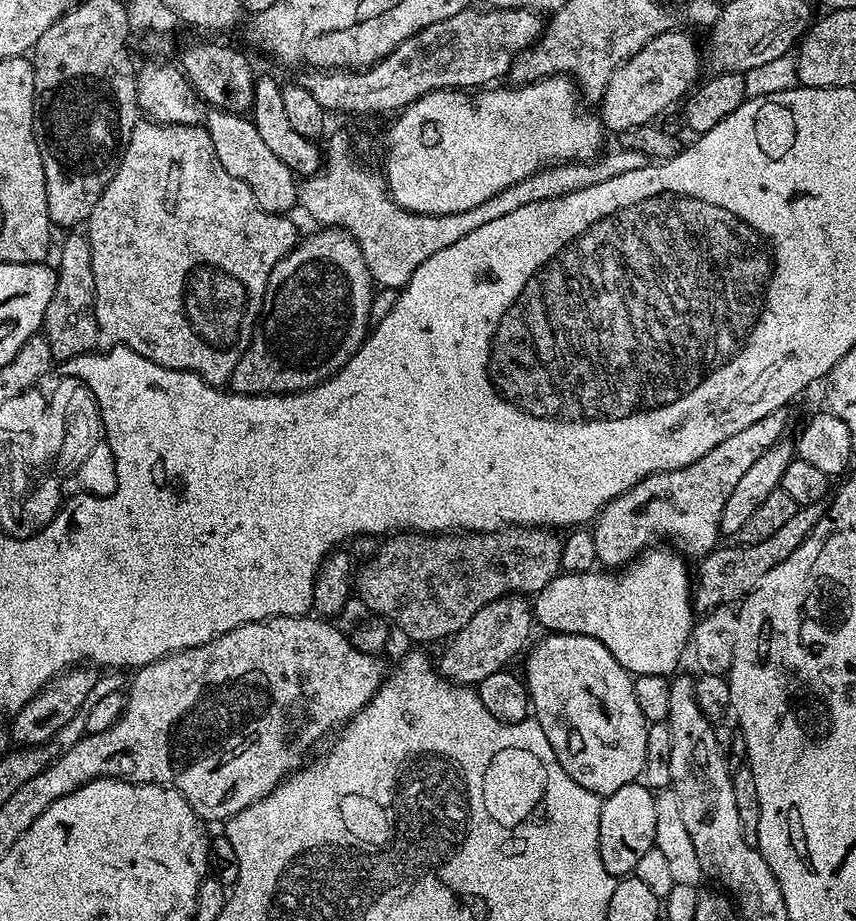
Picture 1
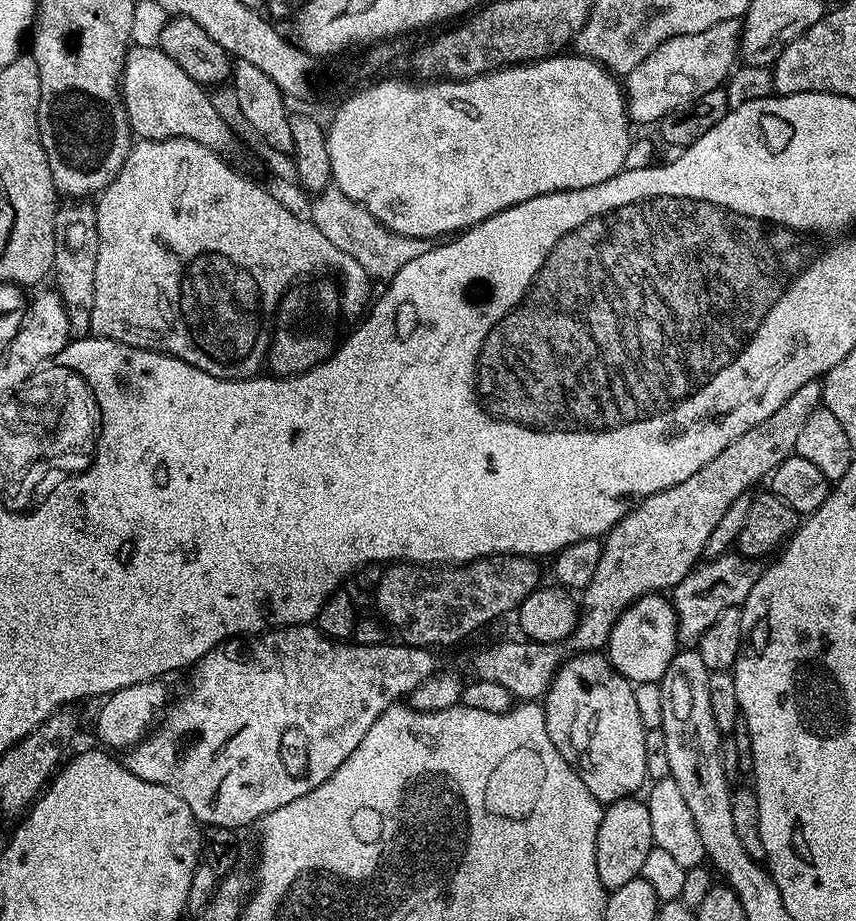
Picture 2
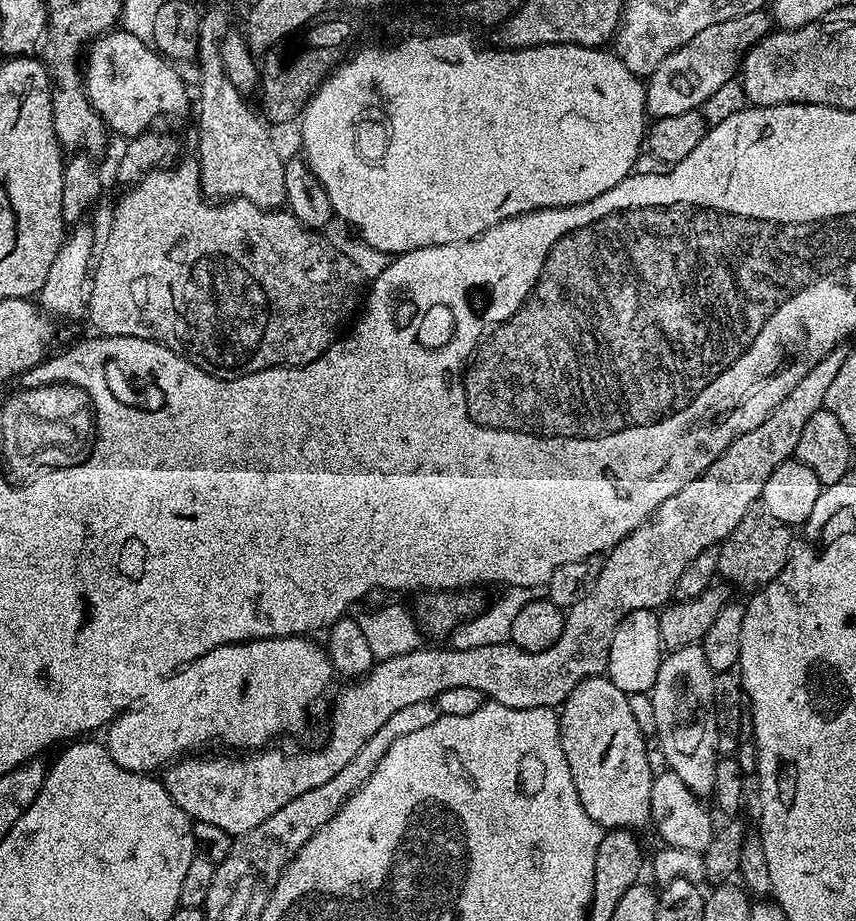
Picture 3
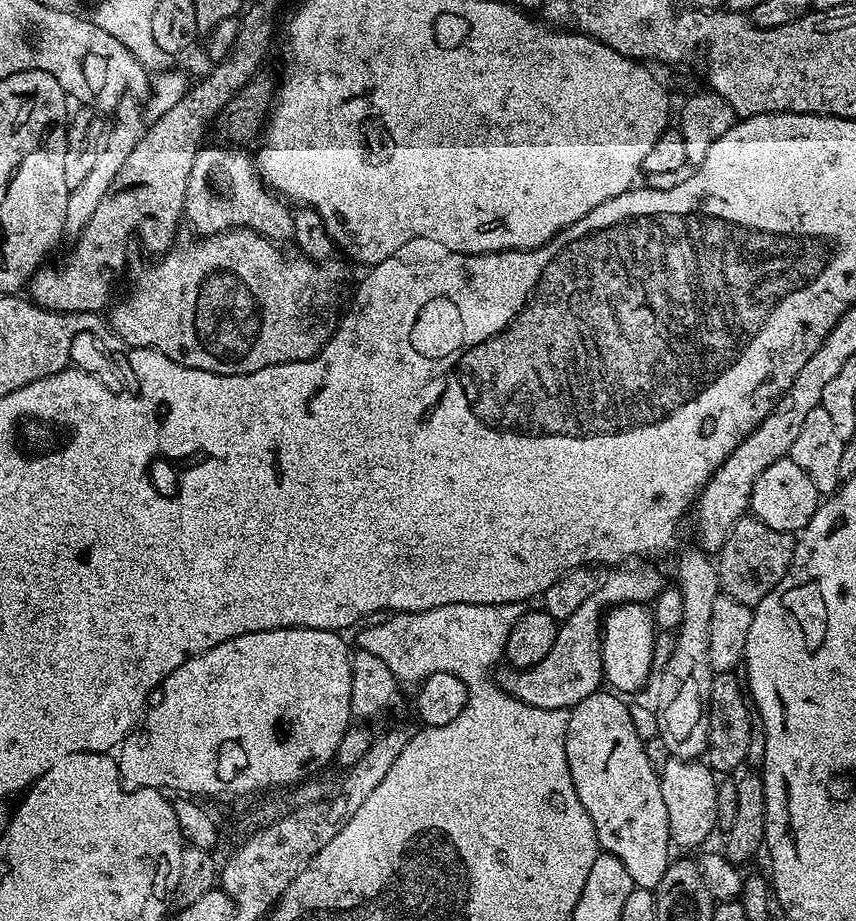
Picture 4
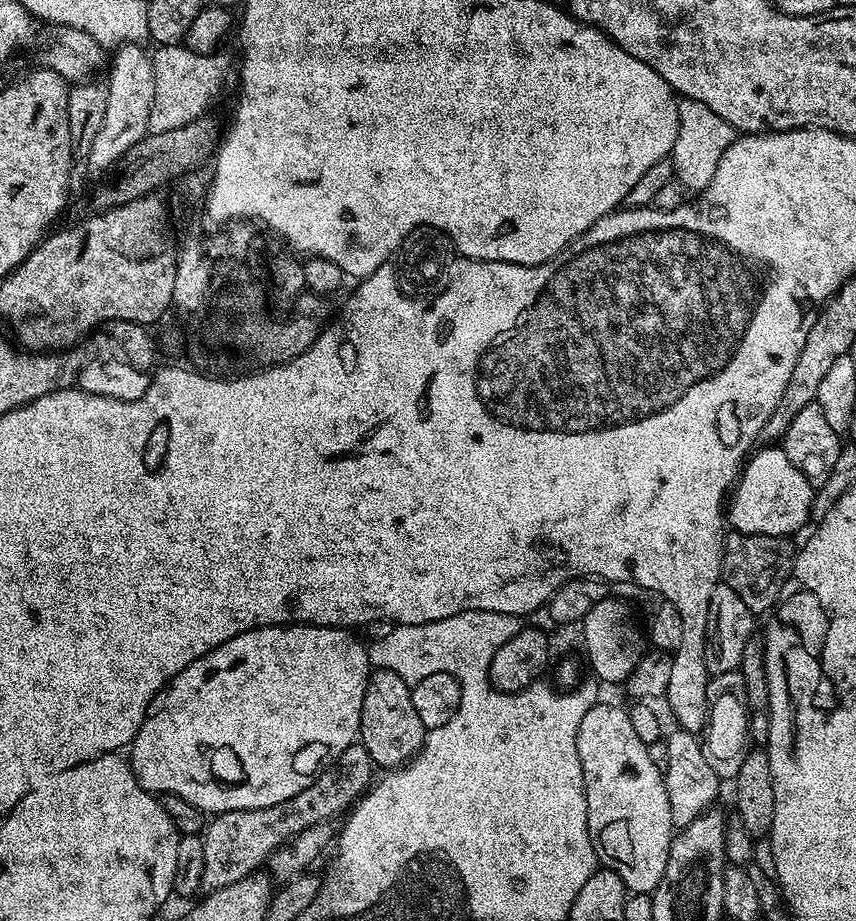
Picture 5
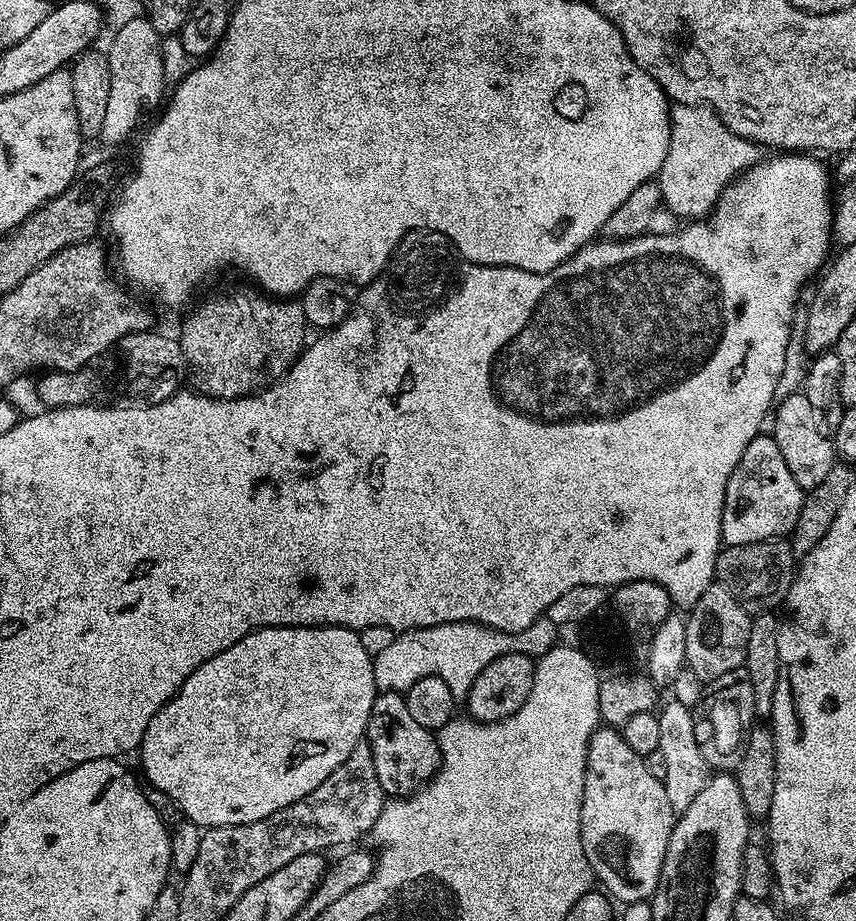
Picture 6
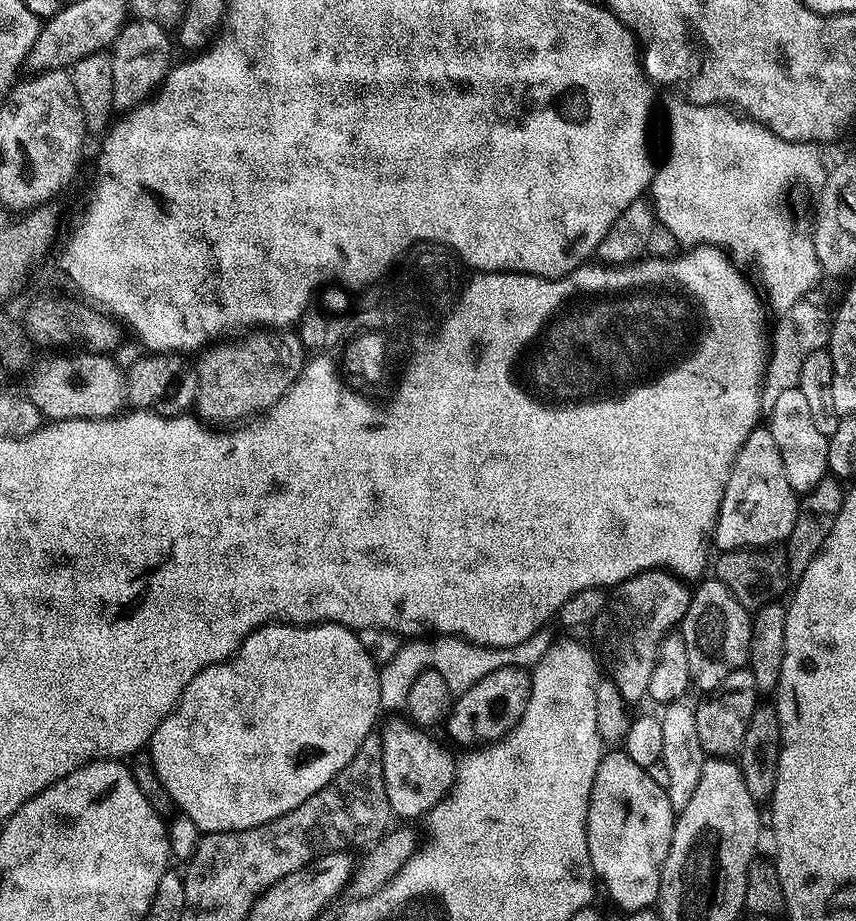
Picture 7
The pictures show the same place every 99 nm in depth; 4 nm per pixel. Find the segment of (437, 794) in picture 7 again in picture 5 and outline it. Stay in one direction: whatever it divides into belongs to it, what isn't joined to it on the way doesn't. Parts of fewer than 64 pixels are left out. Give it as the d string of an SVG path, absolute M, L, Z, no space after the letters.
M375 669L368 677L366 694L362 698L360 715L359 743L363 744L370 754L377 769L395 770L407 765L408 761L424 745L426 729L414 711L412 689L396 673L386 669Z

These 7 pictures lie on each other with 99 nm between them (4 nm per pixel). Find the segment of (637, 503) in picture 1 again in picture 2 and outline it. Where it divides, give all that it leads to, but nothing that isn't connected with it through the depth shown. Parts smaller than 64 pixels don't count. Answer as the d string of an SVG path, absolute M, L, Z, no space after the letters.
M820 380L798 386L766 422L758 422L742 438L734 438L714 462L702 466L698 474L690 474L686 482L670 486L658 494L640 501L603 537L602 558L594 578L582 589L582 611L576 629L560 644L534 644L520 640L504 640L484 648L472 660L472 676L486 682L506 686L517 701L536 700L547 693L548 687L566 659L566 653L600 652L605 647L618 618L643 596L664 594L675 588L704 556L706 538L734 506L740 496L751 493L759 480L767 481L786 458L795 453L798 438L810 414L822 407L824 385Z

